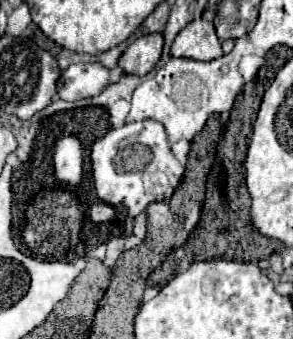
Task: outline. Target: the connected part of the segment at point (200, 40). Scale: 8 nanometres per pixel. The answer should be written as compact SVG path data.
M194 19L192 23L188 23L176 35L170 55L194 59L194 61L212 61L222 57L222 49L214 25L204 19Z

